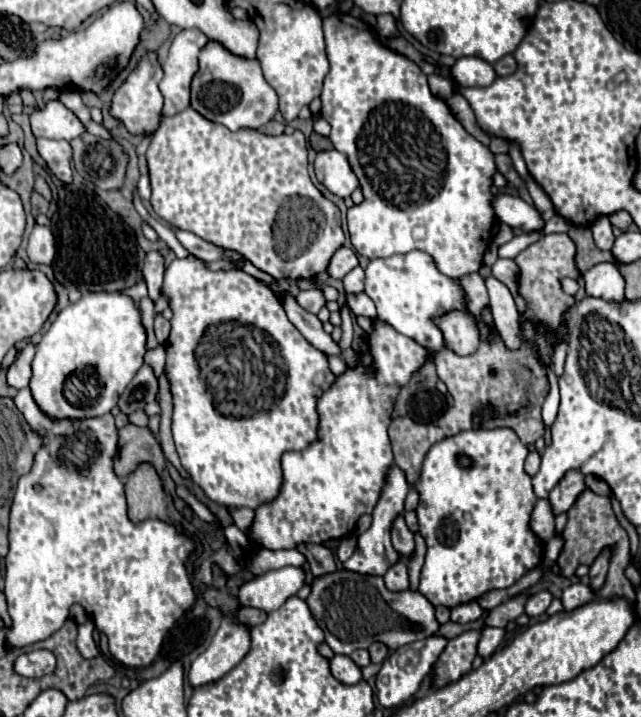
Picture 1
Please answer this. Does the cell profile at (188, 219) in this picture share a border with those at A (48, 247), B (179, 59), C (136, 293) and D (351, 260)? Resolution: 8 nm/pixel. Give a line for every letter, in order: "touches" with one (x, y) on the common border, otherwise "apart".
A: apart
B: touches (176, 113)
C: apart
D: touches (332, 255)

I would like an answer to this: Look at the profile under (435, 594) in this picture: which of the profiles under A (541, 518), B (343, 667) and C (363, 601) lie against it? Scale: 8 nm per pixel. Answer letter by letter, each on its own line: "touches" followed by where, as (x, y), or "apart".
A: touches (529, 526)
B: apart
C: touches (426, 597)

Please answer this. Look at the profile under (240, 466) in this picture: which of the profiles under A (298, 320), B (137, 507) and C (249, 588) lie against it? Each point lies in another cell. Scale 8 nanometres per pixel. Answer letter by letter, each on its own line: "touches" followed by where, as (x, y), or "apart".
A: touches (301, 333)
B: apart
C: apart

